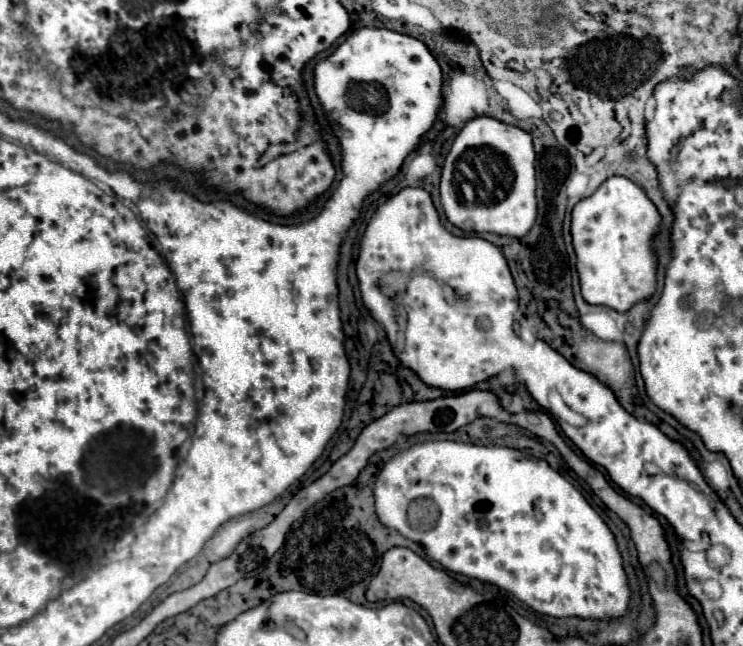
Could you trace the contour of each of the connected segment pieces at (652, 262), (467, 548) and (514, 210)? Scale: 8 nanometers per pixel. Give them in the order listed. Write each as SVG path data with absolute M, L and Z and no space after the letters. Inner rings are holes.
M613 176L605 180L589 198L575 204L571 218L571 236L577 254L581 294L587 304L601 304L617 312L625 312L635 302L649 298L655 292L657 260L651 252L651 238L659 230L659 222L659 212L655 212L655 206L651 204L651 200L647 200L645 192L623 176Z
M421 442L401 450L379 470L373 494L379 522L421 544L425 554L449 572L491 582L515 594L533 610L555 618L619 618L627 612L629 586L615 536L581 492L545 460L523 458L519 450L493 444ZM417 498L431 498L439 506L439 516L437 520L431 518L431 528L427 530L413 530L407 520L407 506Z
M479 116L469 120L457 134L441 174L441 206L447 220L465 232L491 232L499 236L523 238L537 216L535 200L535 150L531 136L521 128L509 126L495 118Z

